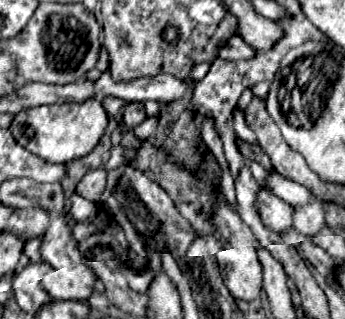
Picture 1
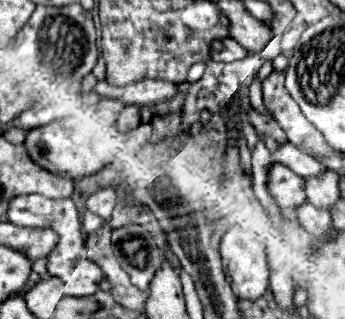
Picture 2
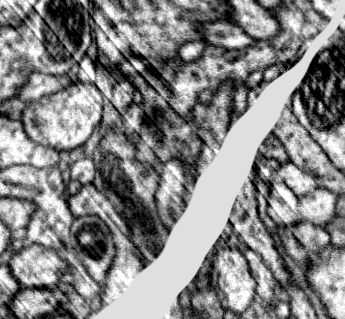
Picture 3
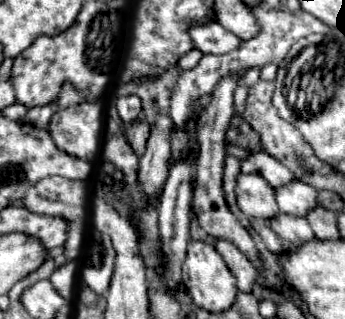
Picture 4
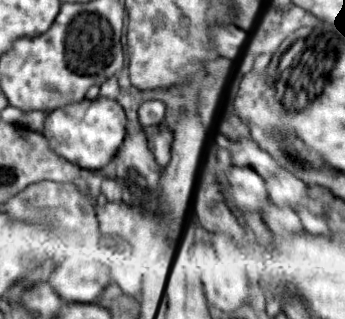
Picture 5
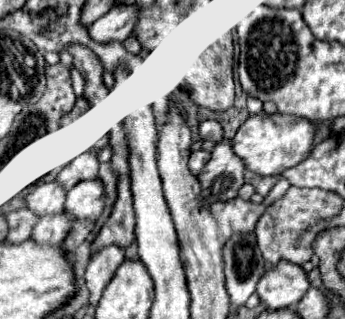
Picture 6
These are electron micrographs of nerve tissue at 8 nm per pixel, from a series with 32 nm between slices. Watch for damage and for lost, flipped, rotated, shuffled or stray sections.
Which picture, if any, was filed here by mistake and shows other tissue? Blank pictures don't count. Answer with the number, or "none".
none

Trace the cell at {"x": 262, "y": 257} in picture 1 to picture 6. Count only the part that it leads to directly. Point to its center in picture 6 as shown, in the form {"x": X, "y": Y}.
{"x": 100, "y": 267}

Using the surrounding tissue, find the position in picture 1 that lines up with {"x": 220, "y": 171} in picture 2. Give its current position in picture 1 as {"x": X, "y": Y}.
{"x": 205, "y": 191}

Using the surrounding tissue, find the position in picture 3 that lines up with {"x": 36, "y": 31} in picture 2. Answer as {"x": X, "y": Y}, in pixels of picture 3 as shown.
{"x": 41, "y": 16}

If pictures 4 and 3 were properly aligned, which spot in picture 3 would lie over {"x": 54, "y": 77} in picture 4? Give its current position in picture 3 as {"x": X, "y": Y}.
{"x": 23, "y": 69}

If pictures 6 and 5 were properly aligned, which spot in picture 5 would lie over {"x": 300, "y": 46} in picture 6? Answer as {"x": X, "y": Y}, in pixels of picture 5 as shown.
{"x": 61, "y": 40}

